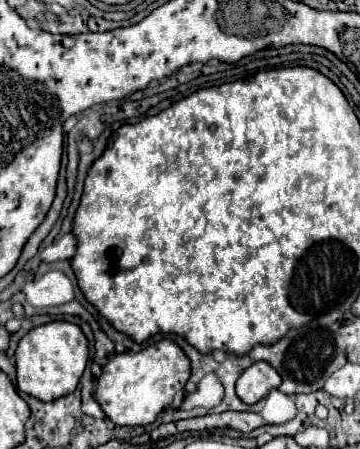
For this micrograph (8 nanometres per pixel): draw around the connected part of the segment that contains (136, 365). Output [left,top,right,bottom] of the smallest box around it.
[94,339,188,425]

